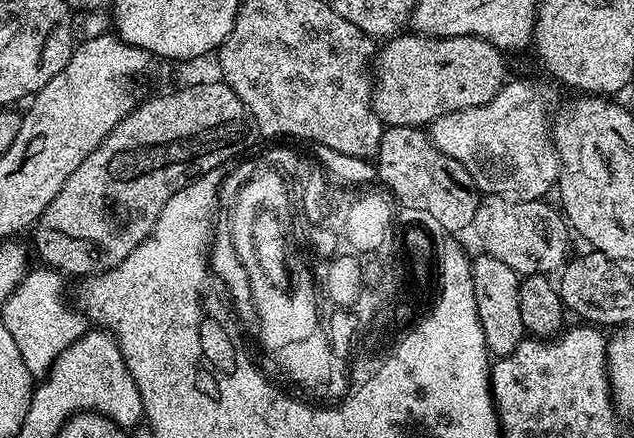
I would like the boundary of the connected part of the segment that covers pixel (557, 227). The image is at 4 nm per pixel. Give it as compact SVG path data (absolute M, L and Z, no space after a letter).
M500 194L483 197L476 208L472 234L478 237L485 253L508 264L508 268L512 268L519 276L553 275L561 271L568 261L572 234L565 217L555 207L554 211L548 203L546 200L515 202Z

